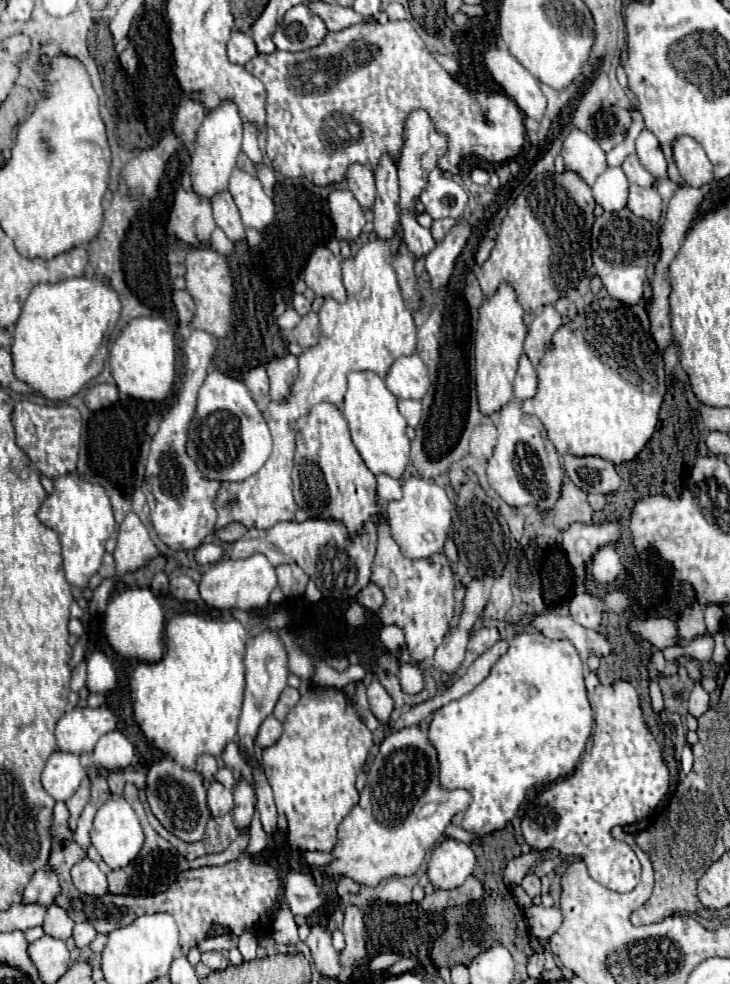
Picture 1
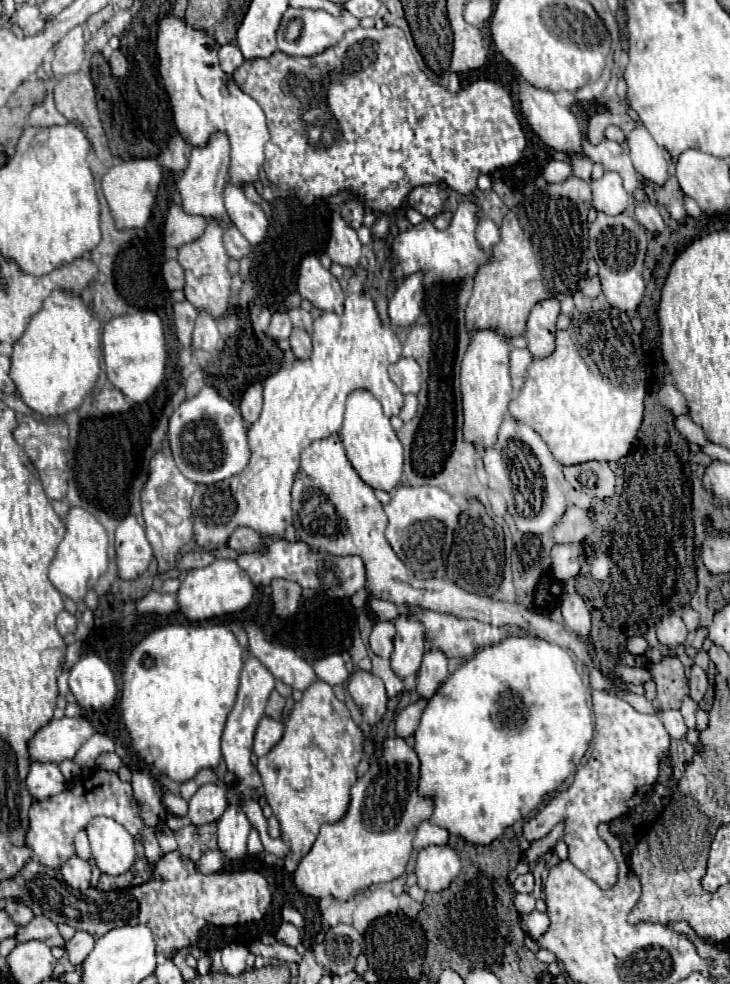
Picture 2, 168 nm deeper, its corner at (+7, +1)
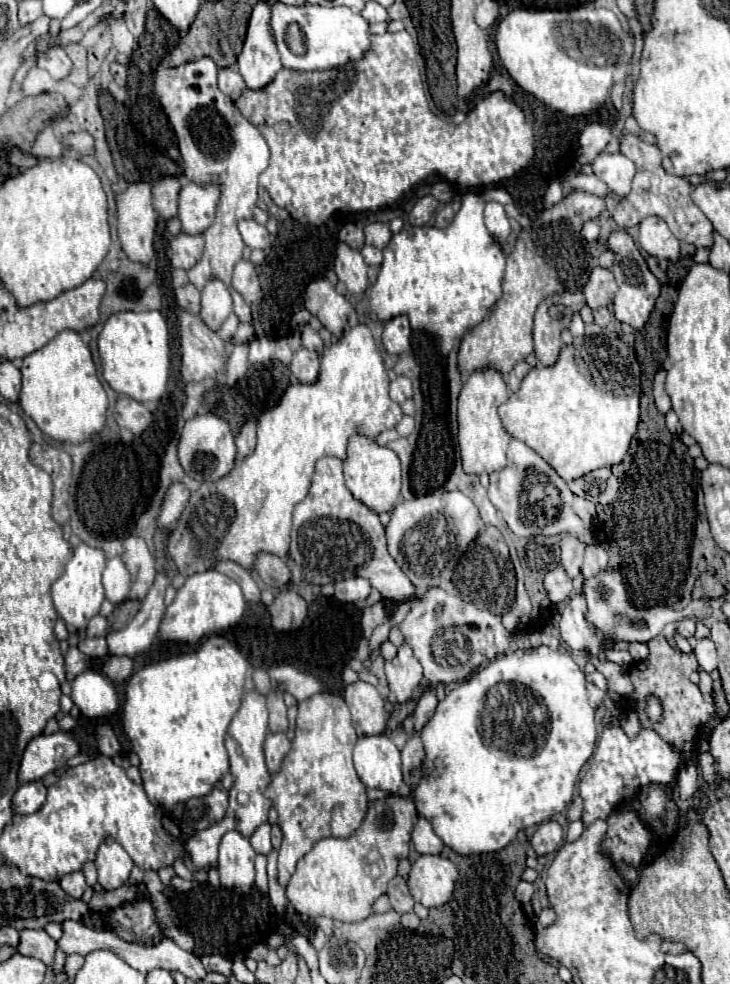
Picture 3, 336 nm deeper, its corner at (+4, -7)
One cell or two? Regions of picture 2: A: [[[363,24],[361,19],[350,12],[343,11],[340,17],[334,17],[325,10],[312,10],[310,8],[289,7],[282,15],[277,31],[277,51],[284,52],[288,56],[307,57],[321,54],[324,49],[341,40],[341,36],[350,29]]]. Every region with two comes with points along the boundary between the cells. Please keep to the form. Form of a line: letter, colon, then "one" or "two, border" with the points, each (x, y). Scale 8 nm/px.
A: one

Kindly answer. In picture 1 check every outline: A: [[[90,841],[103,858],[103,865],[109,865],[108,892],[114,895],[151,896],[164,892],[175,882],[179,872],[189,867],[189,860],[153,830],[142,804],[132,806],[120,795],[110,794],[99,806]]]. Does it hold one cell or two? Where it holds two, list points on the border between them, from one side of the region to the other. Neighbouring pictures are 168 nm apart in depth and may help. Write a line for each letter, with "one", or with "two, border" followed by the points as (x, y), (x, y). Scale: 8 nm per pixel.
A: two, border (134, 806), (133, 809), (143, 832), (143, 844), (136, 856), (125, 866), (109, 870)

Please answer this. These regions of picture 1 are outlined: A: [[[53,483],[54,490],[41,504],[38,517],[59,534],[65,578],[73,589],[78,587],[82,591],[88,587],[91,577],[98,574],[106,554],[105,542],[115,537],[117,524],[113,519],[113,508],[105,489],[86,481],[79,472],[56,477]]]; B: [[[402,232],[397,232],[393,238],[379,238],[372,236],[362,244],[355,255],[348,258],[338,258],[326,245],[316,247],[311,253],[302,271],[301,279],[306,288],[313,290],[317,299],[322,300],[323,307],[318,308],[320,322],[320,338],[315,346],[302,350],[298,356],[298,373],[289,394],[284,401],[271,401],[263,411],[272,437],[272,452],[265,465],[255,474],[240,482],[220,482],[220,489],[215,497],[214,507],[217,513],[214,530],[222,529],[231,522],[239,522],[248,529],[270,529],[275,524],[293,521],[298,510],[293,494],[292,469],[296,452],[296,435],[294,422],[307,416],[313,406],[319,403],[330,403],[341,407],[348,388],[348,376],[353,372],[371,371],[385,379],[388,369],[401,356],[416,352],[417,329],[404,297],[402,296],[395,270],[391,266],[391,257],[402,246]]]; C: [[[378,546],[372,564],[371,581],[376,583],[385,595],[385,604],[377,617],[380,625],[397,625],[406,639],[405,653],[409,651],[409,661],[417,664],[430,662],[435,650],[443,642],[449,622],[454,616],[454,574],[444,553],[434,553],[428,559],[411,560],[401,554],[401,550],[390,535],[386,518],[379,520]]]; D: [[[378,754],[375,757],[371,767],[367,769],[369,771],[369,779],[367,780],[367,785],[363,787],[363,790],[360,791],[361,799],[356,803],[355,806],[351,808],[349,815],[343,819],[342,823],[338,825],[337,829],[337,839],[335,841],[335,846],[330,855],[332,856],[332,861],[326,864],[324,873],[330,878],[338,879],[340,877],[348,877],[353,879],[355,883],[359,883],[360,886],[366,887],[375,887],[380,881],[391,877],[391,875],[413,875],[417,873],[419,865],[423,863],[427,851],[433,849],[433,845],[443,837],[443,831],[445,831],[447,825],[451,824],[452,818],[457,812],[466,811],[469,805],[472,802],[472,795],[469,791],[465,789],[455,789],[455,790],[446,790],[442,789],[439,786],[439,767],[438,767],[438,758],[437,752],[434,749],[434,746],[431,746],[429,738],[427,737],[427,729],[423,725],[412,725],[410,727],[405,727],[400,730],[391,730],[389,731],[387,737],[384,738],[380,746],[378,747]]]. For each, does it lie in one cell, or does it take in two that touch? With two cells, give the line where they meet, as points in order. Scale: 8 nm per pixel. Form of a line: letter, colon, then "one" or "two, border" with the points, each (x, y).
A: one
B: two, border (342, 259), (341, 279), (347, 298), (342, 303), (330, 297), (325, 297), (322, 300)
C: one
D: one

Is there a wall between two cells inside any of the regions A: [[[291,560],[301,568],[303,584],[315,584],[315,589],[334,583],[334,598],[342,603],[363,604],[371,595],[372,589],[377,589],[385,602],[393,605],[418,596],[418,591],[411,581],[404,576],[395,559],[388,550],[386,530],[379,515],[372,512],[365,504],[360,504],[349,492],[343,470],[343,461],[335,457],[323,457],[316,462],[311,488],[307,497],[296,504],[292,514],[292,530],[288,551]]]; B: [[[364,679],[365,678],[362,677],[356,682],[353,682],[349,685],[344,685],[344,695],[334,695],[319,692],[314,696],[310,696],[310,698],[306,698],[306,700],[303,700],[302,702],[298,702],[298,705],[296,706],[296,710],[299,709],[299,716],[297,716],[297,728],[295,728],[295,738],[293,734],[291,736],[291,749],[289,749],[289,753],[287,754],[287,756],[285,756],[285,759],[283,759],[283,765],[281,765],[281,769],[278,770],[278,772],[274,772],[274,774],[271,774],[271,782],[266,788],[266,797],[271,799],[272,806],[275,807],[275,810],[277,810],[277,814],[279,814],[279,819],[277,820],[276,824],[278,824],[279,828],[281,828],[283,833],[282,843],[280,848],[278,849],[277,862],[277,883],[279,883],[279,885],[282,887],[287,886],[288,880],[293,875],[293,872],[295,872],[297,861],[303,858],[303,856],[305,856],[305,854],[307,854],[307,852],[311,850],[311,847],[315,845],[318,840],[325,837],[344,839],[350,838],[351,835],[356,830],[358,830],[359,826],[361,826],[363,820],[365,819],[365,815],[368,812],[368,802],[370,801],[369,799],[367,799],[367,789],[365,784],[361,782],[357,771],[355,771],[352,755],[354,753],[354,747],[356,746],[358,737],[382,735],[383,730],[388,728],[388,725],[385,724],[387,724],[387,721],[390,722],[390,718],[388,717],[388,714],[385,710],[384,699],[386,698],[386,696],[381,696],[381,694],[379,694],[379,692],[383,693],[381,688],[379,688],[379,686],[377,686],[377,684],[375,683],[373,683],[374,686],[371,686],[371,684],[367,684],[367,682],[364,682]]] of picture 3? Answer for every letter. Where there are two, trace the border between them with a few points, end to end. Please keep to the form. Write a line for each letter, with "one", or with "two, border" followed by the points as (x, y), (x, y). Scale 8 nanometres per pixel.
A: two, border (334, 583), (340, 579), (358, 575), (364, 577), (372, 588)
B: two, border (342, 695), (344, 703), (348, 707), (357, 737)

